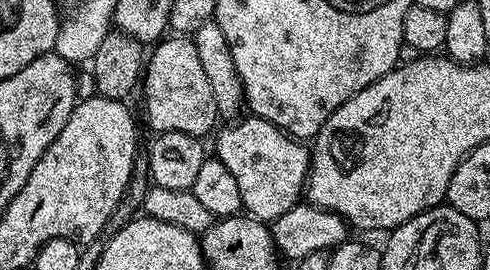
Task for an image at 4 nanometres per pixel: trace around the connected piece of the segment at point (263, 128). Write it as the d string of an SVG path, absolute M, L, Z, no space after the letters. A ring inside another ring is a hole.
M253 114L247 117L247 120L227 123L230 125L213 137L218 151L216 158L236 177L243 209L255 220L273 222L303 199L306 177L310 175L311 149L303 141L281 132L272 122Z

